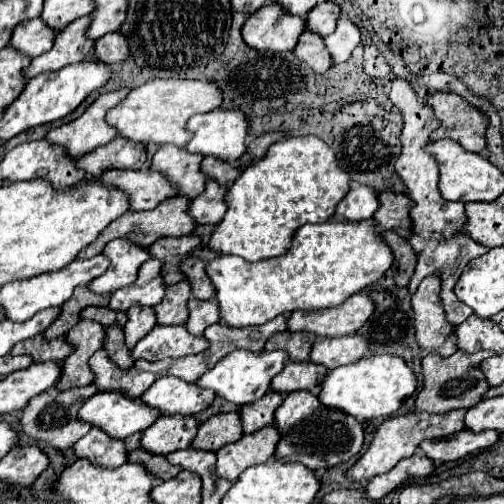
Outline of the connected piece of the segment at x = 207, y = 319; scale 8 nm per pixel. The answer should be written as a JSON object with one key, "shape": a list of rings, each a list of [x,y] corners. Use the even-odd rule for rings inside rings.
{"shape":[[[189,298],[187,308],[189,308],[189,320],[187,320],[185,328],[193,336],[203,336],[203,330],[217,322],[217,302],[213,302],[213,300],[197,302],[197,300]]]}

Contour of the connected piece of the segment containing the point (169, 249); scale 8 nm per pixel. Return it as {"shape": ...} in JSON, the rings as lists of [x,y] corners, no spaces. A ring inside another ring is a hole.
{"shape":[[[181,236],[181,238],[161,238],[147,248],[151,258],[159,258],[163,262],[161,276],[165,286],[183,280],[181,270],[177,270],[177,262],[181,262],[181,258],[187,252],[191,252],[197,244],[199,244],[197,236]]]}

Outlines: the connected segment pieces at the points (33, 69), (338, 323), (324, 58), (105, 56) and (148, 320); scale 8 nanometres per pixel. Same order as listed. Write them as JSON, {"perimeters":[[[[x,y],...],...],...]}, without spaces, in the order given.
{"perimeters":[[[[89,16],[73,20],[55,36],[55,44],[49,52],[33,58],[33,62],[23,70],[23,76],[35,78],[41,72],[61,70],[69,64],[77,64],[87,58],[93,48],[93,40],[85,38],[85,26],[89,26]]],[[[353,294],[335,308],[293,312],[287,320],[289,332],[309,332],[319,338],[337,338],[355,334],[363,322],[373,314],[373,300],[363,294]]],[[[303,32],[295,50],[293,50],[293,54],[295,54],[297,60],[307,64],[315,74],[323,74],[331,66],[329,52],[327,52],[321,36],[317,36],[317,34]]],[[[105,34],[99,40],[95,40],[95,58],[103,64],[115,64],[123,62],[129,54],[129,48],[125,46],[125,38],[121,34]]],[[[131,308],[127,312],[127,322],[123,326],[125,346],[133,348],[137,340],[141,340],[153,326],[155,326],[153,308]]]]}

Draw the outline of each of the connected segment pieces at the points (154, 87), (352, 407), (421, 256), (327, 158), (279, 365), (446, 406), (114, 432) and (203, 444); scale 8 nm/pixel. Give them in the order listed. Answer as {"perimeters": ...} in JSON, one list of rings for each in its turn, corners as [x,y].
{"perimeters":[[[[155,78],[145,82],[139,88],[133,88],[115,108],[111,108],[105,116],[107,124],[117,130],[117,136],[141,142],[141,144],[173,144],[185,146],[189,134],[185,134],[185,122],[203,112],[211,112],[221,104],[221,90],[217,84],[203,82],[203,80],[163,80]]],[[[363,356],[361,360],[329,370],[321,382],[319,402],[327,408],[337,408],[351,414],[357,420],[371,420],[379,416],[389,416],[401,408],[403,400],[415,392],[417,380],[411,368],[397,356]]],[[[403,78],[393,80],[393,90],[391,90],[389,98],[399,108],[401,116],[403,116],[403,130],[401,130],[401,138],[399,138],[403,150],[401,150],[401,156],[395,162],[395,172],[403,180],[403,184],[407,188],[407,194],[413,202],[413,206],[409,208],[409,216],[413,220],[413,226],[411,226],[411,234],[409,234],[407,242],[413,246],[413,252],[417,254],[417,268],[415,268],[415,274],[411,276],[411,280],[409,280],[407,290],[409,290],[409,294],[413,294],[413,290],[419,286],[419,282],[425,276],[439,274],[439,278],[441,278],[439,300],[445,308],[445,318],[447,318],[449,324],[457,326],[457,324],[465,322],[471,316],[471,310],[455,298],[453,286],[455,286],[461,270],[465,268],[465,264],[469,260],[485,254],[487,248],[481,246],[479,242],[473,242],[469,236],[457,234],[457,230],[463,226],[463,220],[465,220],[463,204],[443,200],[439,190],[437,190],[437,180],[439,180],[437,164],[435,164],[433,156],[423,150],[423,146],[427,144],[429,134],[437,128],[437,118],[433,116],[433,110],[427,110],[425,102],[415,96],[413,88]]],[[[299,136],[299,138],[285,138],[269,146],[267,154],[247,166],[241,176],[233,182],[233,186],[225,194],[225,204],[227,212],[225,218],[215,226],[211,238],[209,238],[209,248],[215,250],[217,254],[235,254],[245,258],[247,262],[259,262],[267,258],[281,256],[289,250],[291,246],[291,236],[293,232],[307,224],[307,222],[327,222],[335,206],[341,202],[341,198],[349,192],[349,174],[337,166],[337,158],[333,158],[333,150],[317,138],[317,136]]],[[[237,350],[227,354],[225,358],[221,358],[211,370],[207,370],[195,384],[201,388],[209,388],[213,390],[217,396],[241,406],[241,404],[249,404],[255,402],[257,398],[261,398],[263,394],[269,392],[269,384],[273,380],[275,374],[279,374],[283,370],[287,362],[287,354],[283,350],[275,350],[275,352],[259,352],[259,354],[249,354],[245,350]]],[[[455,352],[449,358],[439,358],[437,354],[427,354],[421,362],[423,368],[423,388],[415,400],[413,412],[429,412],[429,414],[447,414],[457,408],[469,408],[473,402],[479,402],[481,396],[487,392],[489,384],[485,384],[485,378],[481,370],[477,370],[481,358],[485,354],[465,354]]],[[[93,394],[79,410],[79,420],[103,430],[113,440],[123,440],[135,432],[143,432],[159,414],[141,406],[137,398],[121,398],[121,394]]],[[[237,412],[215,414],[199,426],[197,436],[193,440],[193,448],[217,452],[221,446],[229,442],[237,442],[241,436],[243,436],[243,430],[241,430],[241,420],[237,418]]]]}

